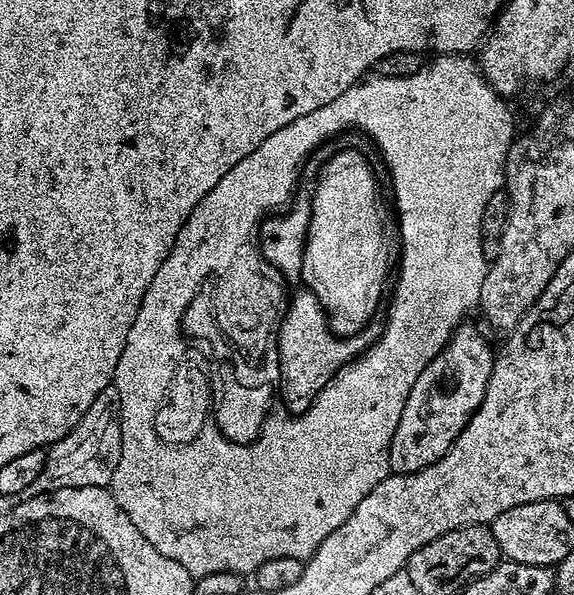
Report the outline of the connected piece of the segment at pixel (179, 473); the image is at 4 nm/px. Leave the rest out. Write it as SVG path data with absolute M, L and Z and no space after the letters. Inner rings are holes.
M435 54L431 59L434 60L431 63L429 60L420 70L412 73L412 77L363 78L361 81L353 83L348 89L344 89L344 93L340 93L340 97L336 97L336 101L328 101L328 105L323 105L321 109L315 109L304 117L296 117L296 121L292 121L292 125L284 125L284 129L276 129L276 133L272 133L272 137L268 137L268 141L260 141L260 145L256 149L252 149L252 153L248 153L248 157L244 157L244 161L232 165L232 169L228 169L228 173L224 173L224 177L220 177L220 181L216 181L214 188L202 198L200 205L196 205L196 209L192 209L192 213L188 217L188 221L184 221L172 249L156 269L156 277L152 277L152 285L148 285L148 289L144 293L140 309L136 313L136 321L132 321L132 329L128 329L128 341L124 345L124 353L120 353L120 361L116 361L116 369L114 370L112 385L120 393L118 420L122 434L122 448L120 449L120 461L116 465L116 473L112 473L112 481L108 489L116 497L116 505L120 505L120 509L124 509L124 513L128 513L128 521L132 521L132 525L136 525L136 529L140 529L140 533L144 533L144 537L148 537L148 541L152 541L152 546L160 549L160 553L164 553L164 557L168 557L172 561L180 561L180 565L184 565L184 569L188 569L190 575L201 577L208 573L231 571L237 575L249 576L266 561L272 561L278 557L294 557L303 561L309 559L317 547L322 544L324 537L328 537L328 533L336 533L336 529L340 529L340 525L344 525L344 521L348 521L348 517L352 517L356 505L360 505L360 501L364 501L364 497L368 497L368 493L372 493L372 489L376 489L376 485L380 485L380 481L384 481L387 475L391 474L390 446L392 445L392 435L396 433L396 427L400 425L400 415L404 413L404 403L408 401L408 395L412 393L412 385L416 385L416 377L420 377L420 373L424 373L426 366L444 349L444 345L454 335L455 329L461 327L464 320L469 316L466 314L478 307L480 289L484 289L484 277L488 266L482 244L484 205L488 205L492 193L503 190L506 181L506 158L510 152L510 146L516 138L514 115L510 112L509 105L506 104L509 102L490 88L488 81L482 76L481 70L475 64L473 67L468 61L469 58L460 55ZM350 123L355 123L360 130L367 131L374 138L374 143L382 150L382 155L386 158L387 165L390 166L390 175L394 178L394 199L398 202L398 223L402 226L402 272L398 275L398 288L394 291L394 304L390 307L390 320L387 321L386 328L381 328L378 340L371 347L366 348L354 362L346 367L341 367L332 377L332 381L328 381L328 385L324 385L324 389L314 396L312 402L308 404L306 412L302 415L304 417L302 425L298 425L296 428L296 434L302 437L300 441L286 441L284 438L280 438L278 435L278 430L280 430L278 417L272 417L268 419L261 435L254 443L233 443L222 435L220 428L217 428L214 433L202 435L202 441L198 441L192 447L186 447L186 451L178 449L172 453L172 449L156 447L156 439L154 439L152 423L150 423L152 403L156 403L154 399L162 395L162 389L164 389L164 385L166 385L166 381L174 369L174 361L180 353L180 341L182 339L178 339L178 315L182 315L182 307L186 307L186 299L190 299L190 295L194 295L194 287L198 287L198 283L202 283L202 275L206 275L206 271L218 271L218 267L226 267L226 263L230 263L230 255L234 255L234 251L238 251L238 243L242 243L242 239L246 239L246 235L250 235L250 227L260 227L263 219L289 204L300 182L302 166L310 158L310 154L338 137L334 135L348 130Z

